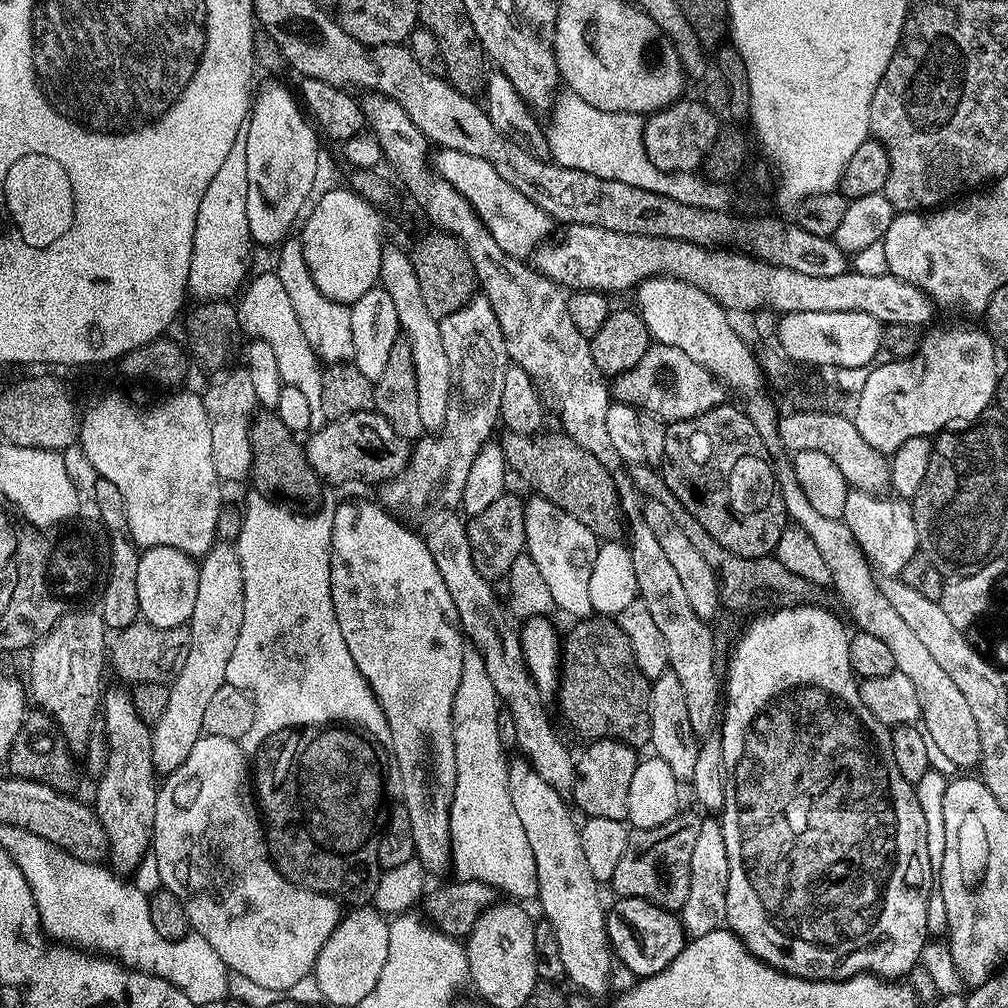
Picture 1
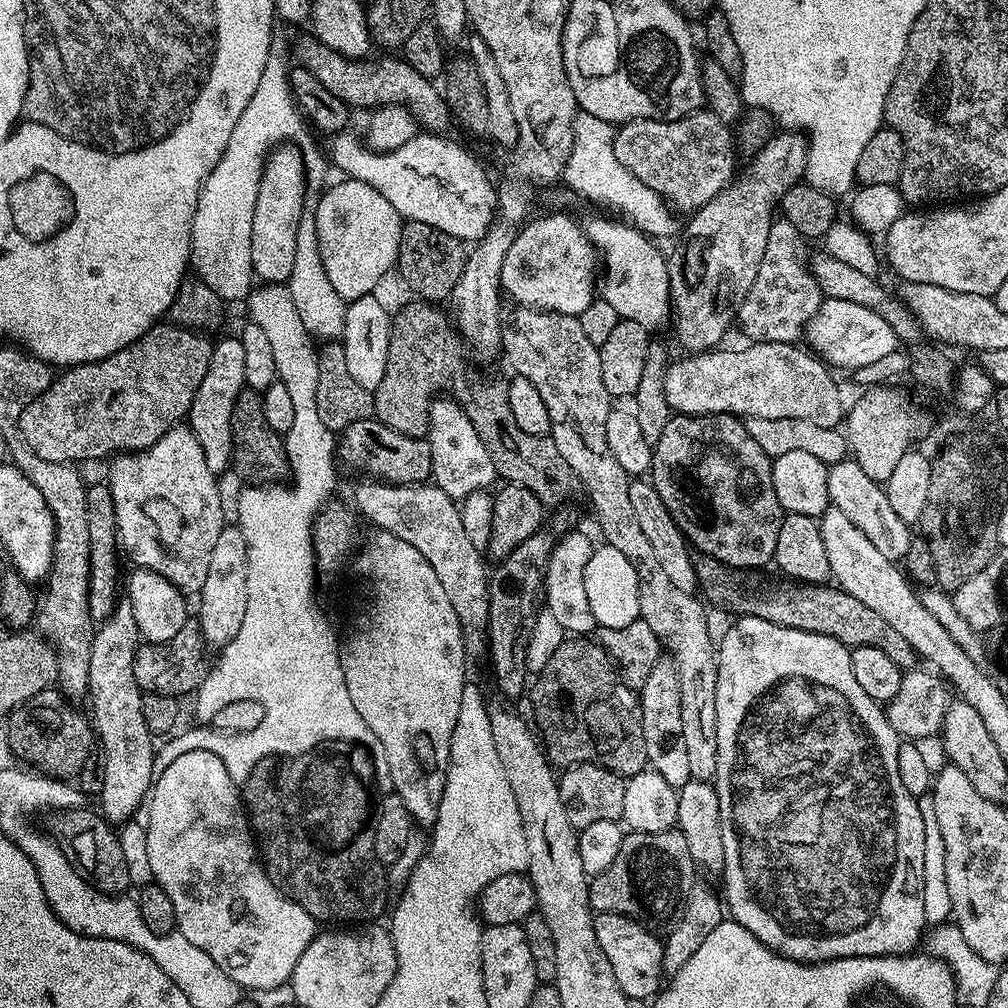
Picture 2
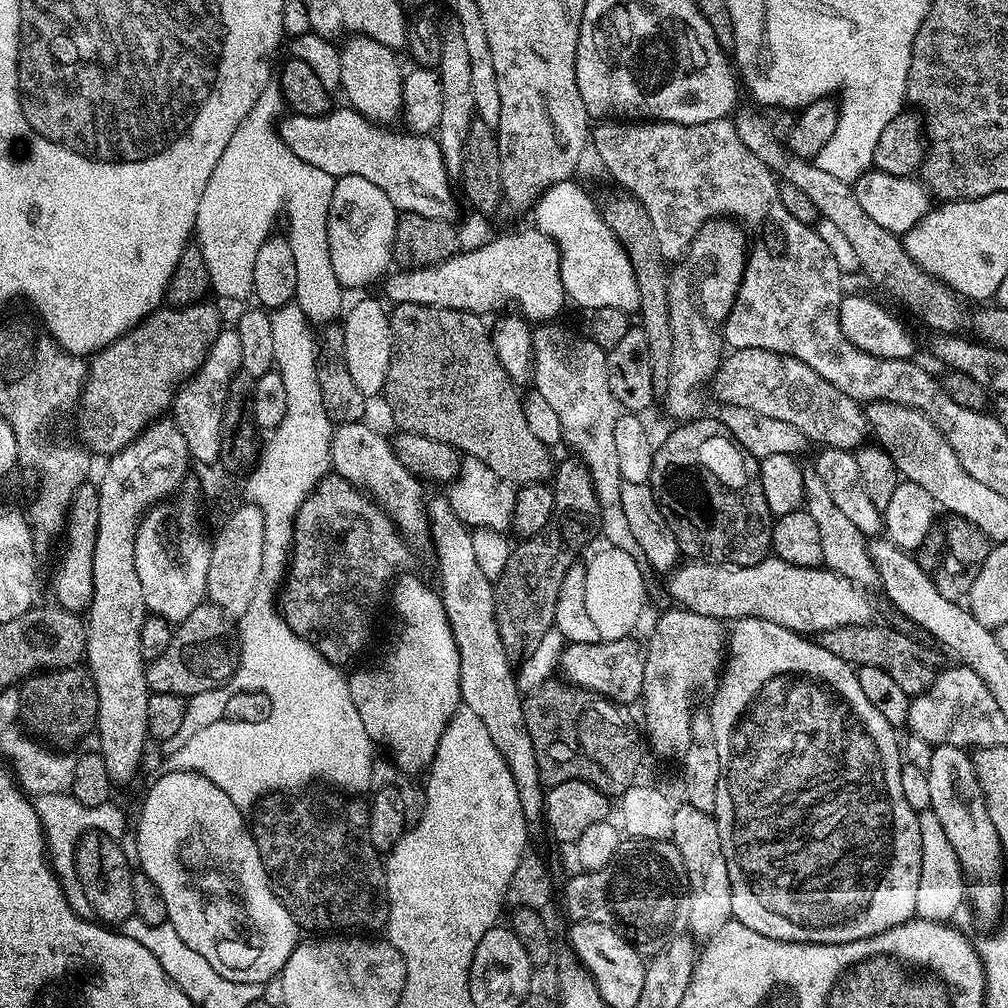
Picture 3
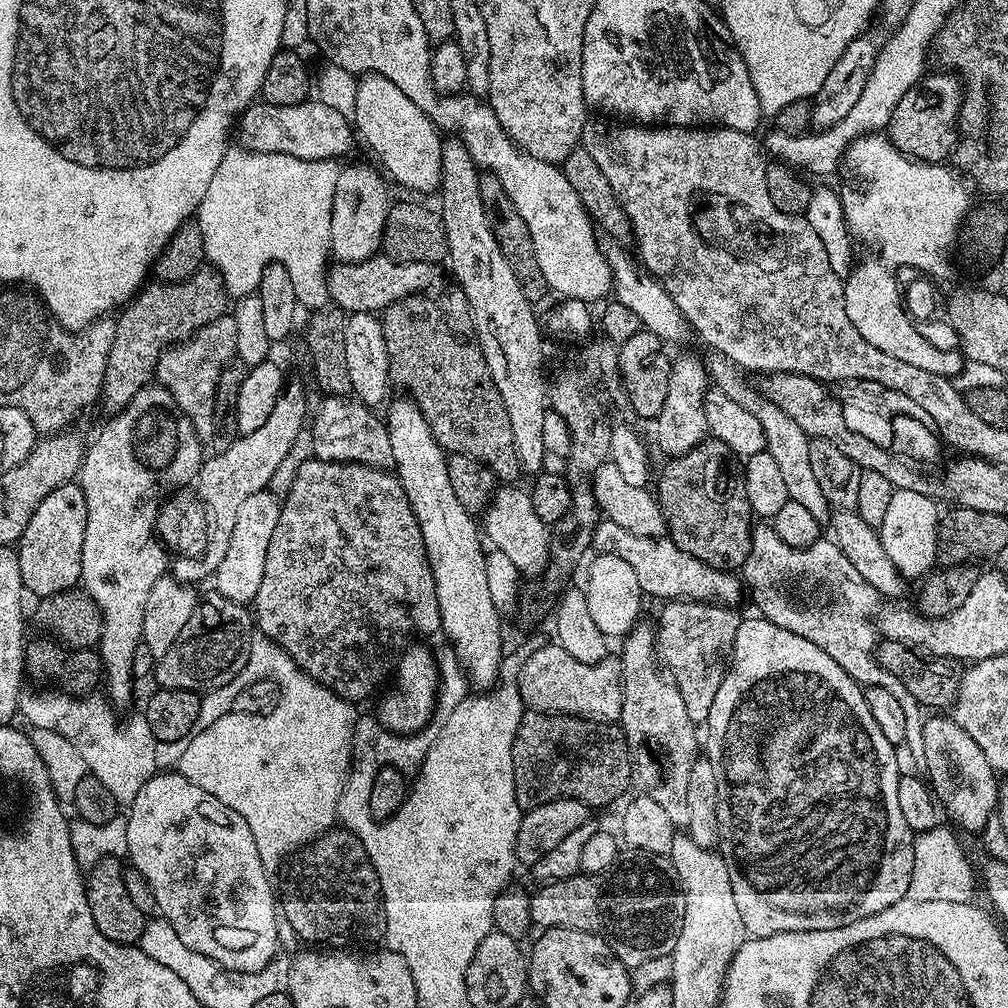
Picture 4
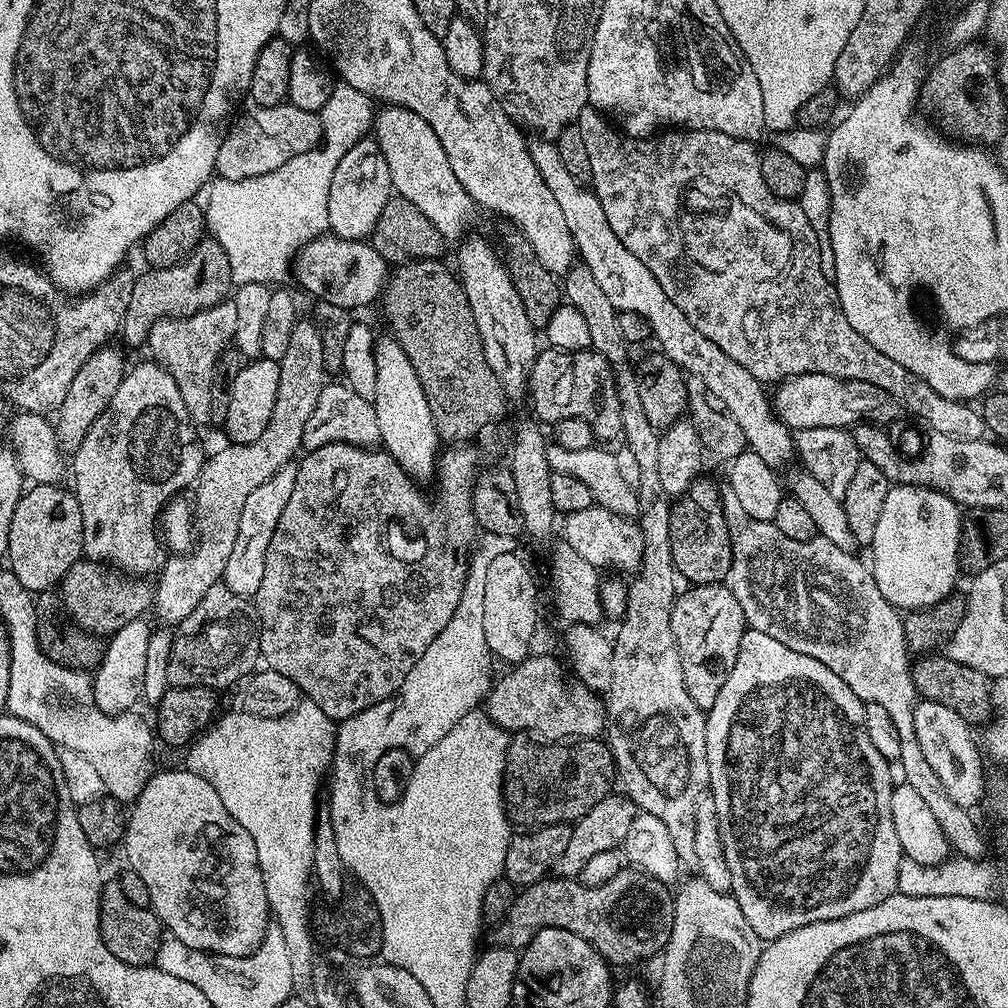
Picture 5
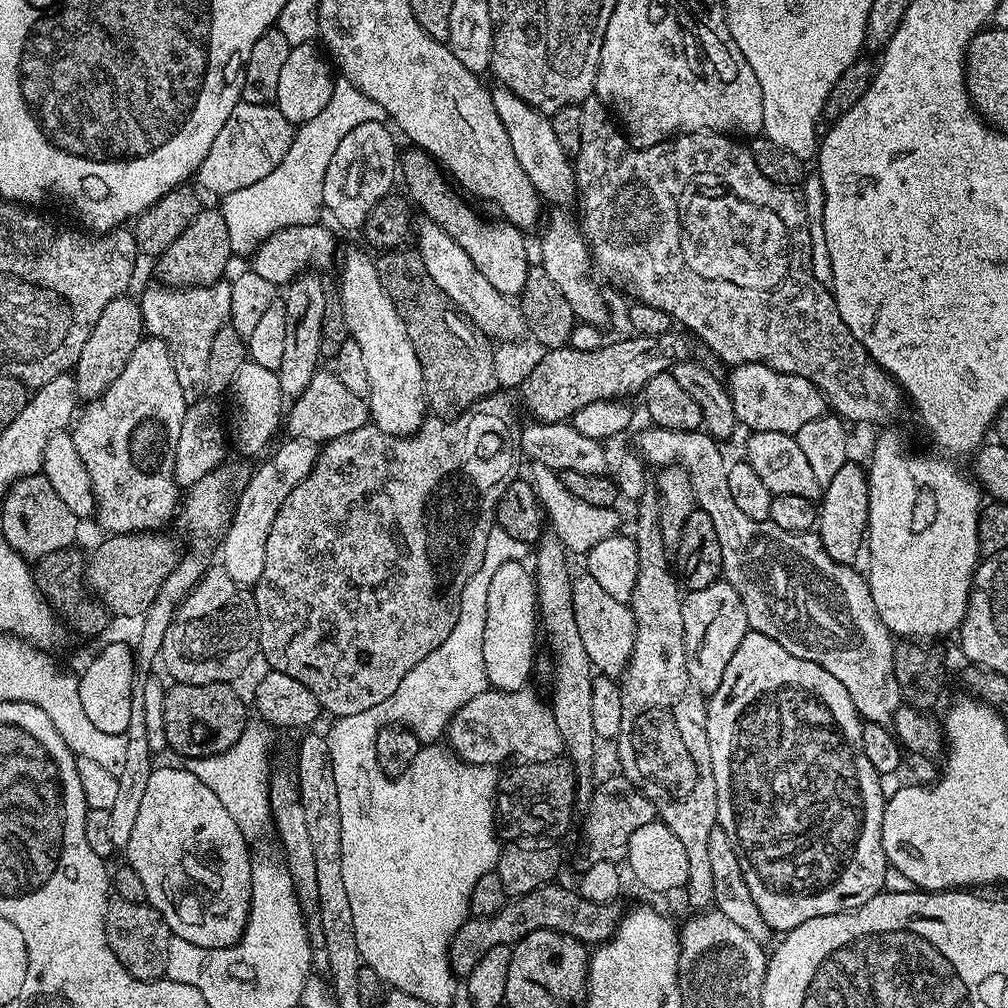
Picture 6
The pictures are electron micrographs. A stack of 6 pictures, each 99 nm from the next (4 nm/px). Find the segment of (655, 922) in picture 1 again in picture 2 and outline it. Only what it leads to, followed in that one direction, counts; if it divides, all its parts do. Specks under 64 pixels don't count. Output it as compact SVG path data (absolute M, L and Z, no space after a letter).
M613 912L595 913L592 925L598 938L598 946L602 954L606 954L610 970L614 970L614 978L618 978L618 986L628 996L629 1001L651 1001L662 988L660 976L664 972L663 939L653 929L644 927L637 920Z

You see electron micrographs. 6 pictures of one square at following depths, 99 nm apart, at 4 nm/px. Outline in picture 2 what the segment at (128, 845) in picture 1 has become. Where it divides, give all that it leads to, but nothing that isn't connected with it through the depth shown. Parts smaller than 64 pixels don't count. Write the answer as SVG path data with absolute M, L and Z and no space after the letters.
M120 602L112 615L95 629L90 650L90 720L104 753L106 770L98 808L113 826L120 826L127 816L135 814L136 807L145 803L154 783L154 737L146 726L146 717L142 715L144 693L134 678L134 658L140 643L140 631L132 617L132 607L127 602Z

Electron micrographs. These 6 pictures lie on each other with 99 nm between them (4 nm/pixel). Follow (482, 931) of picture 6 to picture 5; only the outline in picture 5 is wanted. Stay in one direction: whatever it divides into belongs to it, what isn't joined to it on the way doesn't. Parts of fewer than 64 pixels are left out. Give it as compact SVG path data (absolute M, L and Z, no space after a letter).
M626 866L618 874L614 874L614 878L610 878L610 882L602 882L602 886L590 886L587 888L585 884L581 884L576 878L545 878L527 885L523 890L517 891L514 902L510 906L510 910L500 919L499 924L491 929L493 945L502 948L514 948L522 950L534 938L534 934L538 934L543 928L557 928L558 930L570 930L570 934L578 934L578 938L582 938L586 942L590 942L595 946L597 952L608 961L609 965L617 966L616 964L636 964L639 960L648 960L652 955L663 953L664 947L668 945L668 939L672 933L672 906L674 903L673 893L670 891L669 885L663 884L660 880L655 880L654 877L648 876L645 872L638 868Z

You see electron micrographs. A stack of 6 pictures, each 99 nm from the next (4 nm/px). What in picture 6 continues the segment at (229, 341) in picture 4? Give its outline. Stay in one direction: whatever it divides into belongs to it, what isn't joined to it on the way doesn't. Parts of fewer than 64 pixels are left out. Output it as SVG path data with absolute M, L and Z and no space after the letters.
M221 278L212 284L198 284L194 288L155 287L146 289L138 296L143 331L149 337L159 338L170 350L174 375L178 378L178 386L182 386L185 401L201 399L205 391L206 362L210 359L210 345L214 343L214 334L218 334L218 330L222 330L222 326L232 319L231 283Z

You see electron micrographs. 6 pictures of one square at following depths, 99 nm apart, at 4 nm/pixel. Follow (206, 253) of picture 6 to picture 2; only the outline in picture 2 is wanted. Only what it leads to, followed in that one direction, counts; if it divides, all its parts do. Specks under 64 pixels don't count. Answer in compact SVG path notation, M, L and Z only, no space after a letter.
M161 322L153 326L146 334L142 334L142 338L135 340L129 348L123 348L106 358L95 360L89 364L74 364L65 367L61 371L64 373L61 376L59 373L53 379L52 385L42 395L34 398L22 410L19 430L26 446L31 452L38 454L38 458L42 458L46 462L71 465L80 462L76 460L100 460L103 456L109 455L108 457L111 457L113 454L139 452L143 448L154 446L154 442L158 442L158 438L162 438L162 434L166 434L170 429L177 427L187 417L190 406L194 402L194 394L198 394L198 386L202 386L202 378L206 378L206 370L210 366L210 358L212 357L213 341L207 340L204 336L207 335L200 330L180 328L171 322Z

